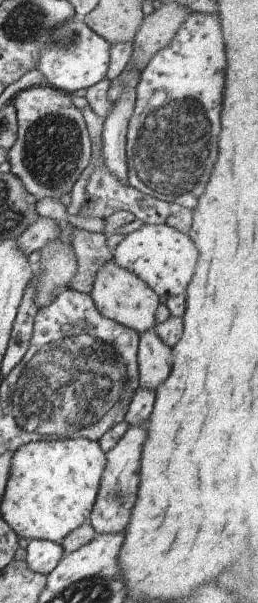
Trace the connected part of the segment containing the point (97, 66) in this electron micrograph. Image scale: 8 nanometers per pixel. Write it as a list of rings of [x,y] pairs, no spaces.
[[[80,17],[68,19],[62,25],[58,25],[52,31],[52,37],[54,37],[54,44],[42,53],[41,60],[38,61],[37,69],[44,75],[43,83],[71,95],[78,89],[96,85],[106,77],[112,44],[94,33]]]

